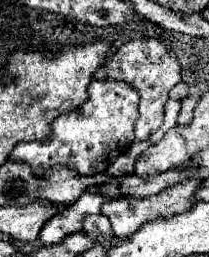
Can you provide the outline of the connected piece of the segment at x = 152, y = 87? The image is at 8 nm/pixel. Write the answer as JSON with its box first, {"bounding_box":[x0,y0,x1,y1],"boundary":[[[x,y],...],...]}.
{"bounding_box":[106,37,182,141],"boundary":[[[158,37],[134,39],[134,41],[122,45],[114,53],[114,57],[106,63],[106,79],[124,81],[140,93],[140,105],[138,105],[140,117],[134,127],[136,141],[146,141],[148,135],[162,125],[162,115],[164,115],[164,105],[168,101],[168,91],[182,79],[180,75],[182,75],[182,65],[170,53],[170,47],[166,45],[166,41],[162,41]]]}

